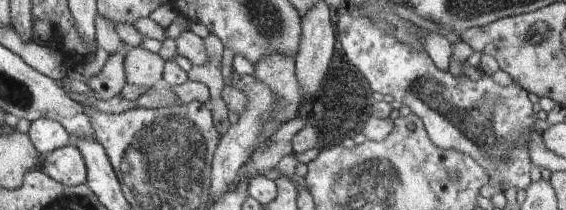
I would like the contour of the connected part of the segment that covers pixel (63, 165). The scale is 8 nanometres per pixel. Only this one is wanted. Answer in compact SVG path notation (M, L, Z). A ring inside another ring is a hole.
M73 145L49 153L40 170L51 179L67 186L86 184L87 165L83 155Z

